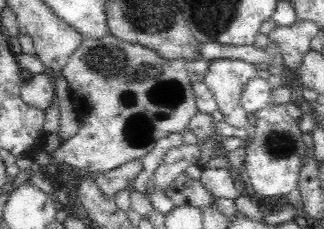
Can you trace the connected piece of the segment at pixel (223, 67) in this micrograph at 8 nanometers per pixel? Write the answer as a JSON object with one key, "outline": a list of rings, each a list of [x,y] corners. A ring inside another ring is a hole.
{"outline":[[[242,60],[209,61],[208,72],[203,83],[209,88],[218,101],[220,111],[226,115],[226,123],[238,129],[251,128],[248,123],[247,111],[241,104],[241,93],[250,79],[258,76],[257,66]]]}

